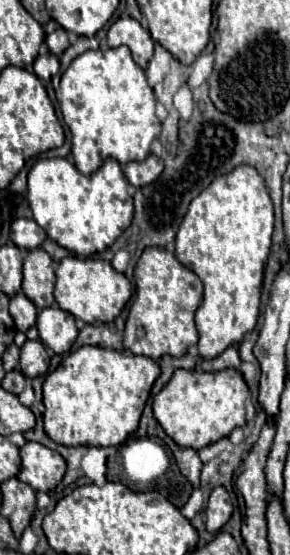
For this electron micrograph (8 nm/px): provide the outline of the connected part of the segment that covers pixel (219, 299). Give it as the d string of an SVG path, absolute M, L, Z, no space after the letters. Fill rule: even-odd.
M242 164L240 168L234 168L232 172L228 172L228 176L220 176L220 180L214 180L208 188L204 188L204 192L200 192L200 196L196 196L192 200L192 204L188 206L188 212L176 232L176 258L186 266L190 268L192 272L196 272L204 284L204 300L202 304L198 306L196 310L196 328L198 328L198 334L200 334L200 342L198 342L198 350L200 350L200 356L210 360L210 358L216 358L218 354L222 354L228 346L232 346L234 342L240 342L254 326L256 326L256 320L258 320L258 314L260 314L260 294L262 294L263 278L264 278L264 264L266 264L266 258L268 258L268 250L270 250L270 238L274 231L274 206L272 200L270 200L270 194L266 190L266 184L262 180L262 176L256 172L256 168L248 166L248 164Z

